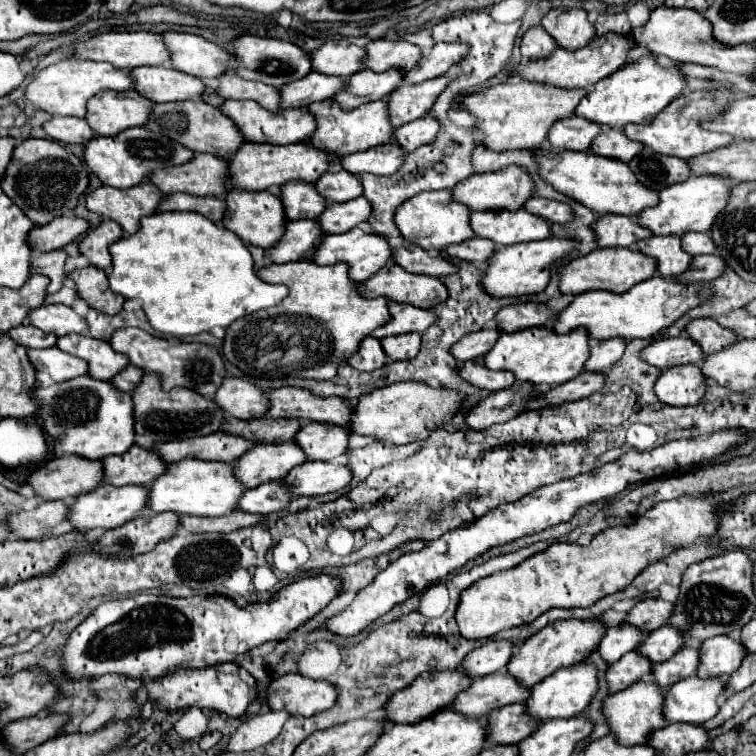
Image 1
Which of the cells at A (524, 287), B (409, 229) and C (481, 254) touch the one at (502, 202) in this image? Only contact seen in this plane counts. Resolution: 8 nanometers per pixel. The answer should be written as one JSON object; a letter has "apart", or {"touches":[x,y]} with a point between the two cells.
{"A":"apart","B":{"touches":[459,202]},"C":"apart"}

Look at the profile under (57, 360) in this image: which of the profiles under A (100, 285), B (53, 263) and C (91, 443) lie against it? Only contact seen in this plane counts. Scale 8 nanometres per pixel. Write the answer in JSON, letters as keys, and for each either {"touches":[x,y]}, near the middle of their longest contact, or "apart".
{"A":"apart","B":"apart","C":{"touches":[69,378]}}

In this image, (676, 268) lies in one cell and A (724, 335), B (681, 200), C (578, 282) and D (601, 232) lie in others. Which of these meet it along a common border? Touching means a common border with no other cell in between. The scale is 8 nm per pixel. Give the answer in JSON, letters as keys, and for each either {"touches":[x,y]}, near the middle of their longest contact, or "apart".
{"A":"apart","B":{"touches":[667,235]},"C":{"touches":[647,256]},"D":{"touches":[642,239]}}

